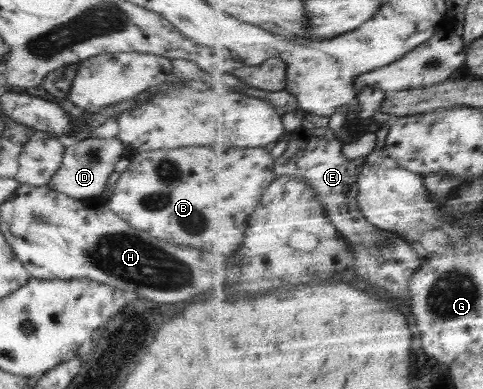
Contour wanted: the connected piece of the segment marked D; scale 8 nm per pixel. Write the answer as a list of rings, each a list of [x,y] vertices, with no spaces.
[[[116,137],[82,139],[76,145],[65,147],[60,167],[54,172],[47,186],[78,200],[100,199],[110,174],[114,171],[118,161],[122,159],[122,155],[125,155],[125,147]]]

